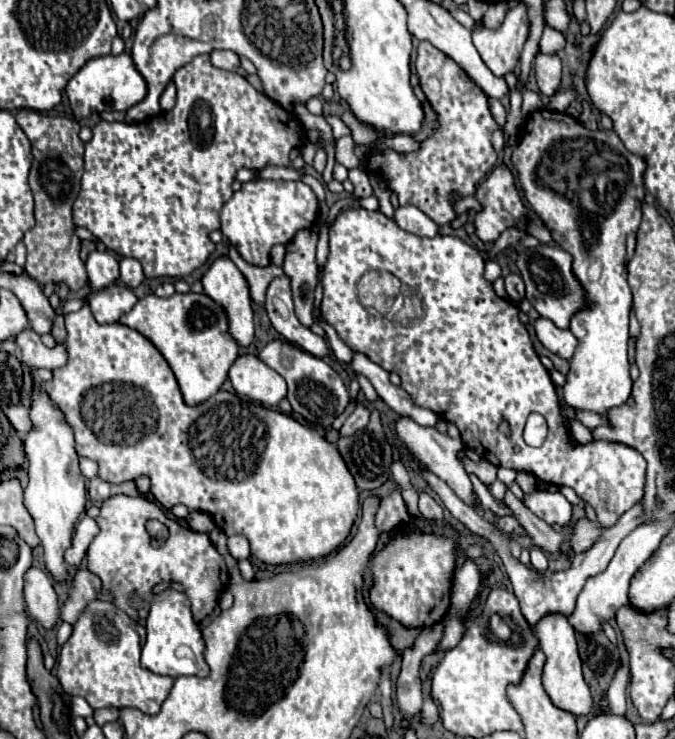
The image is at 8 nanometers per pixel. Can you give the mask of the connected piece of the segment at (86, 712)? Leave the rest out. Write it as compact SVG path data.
M73 697L73 699L71 699L71 709L73 709L73 715L79 715L79 717L89 717L89 715L93 715L91 705L89 705L83 697Z

